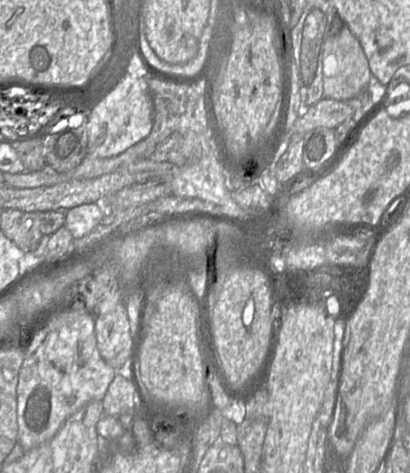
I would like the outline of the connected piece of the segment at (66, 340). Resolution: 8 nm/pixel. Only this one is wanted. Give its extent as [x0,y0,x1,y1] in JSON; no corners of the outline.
[17,311,115,452]

